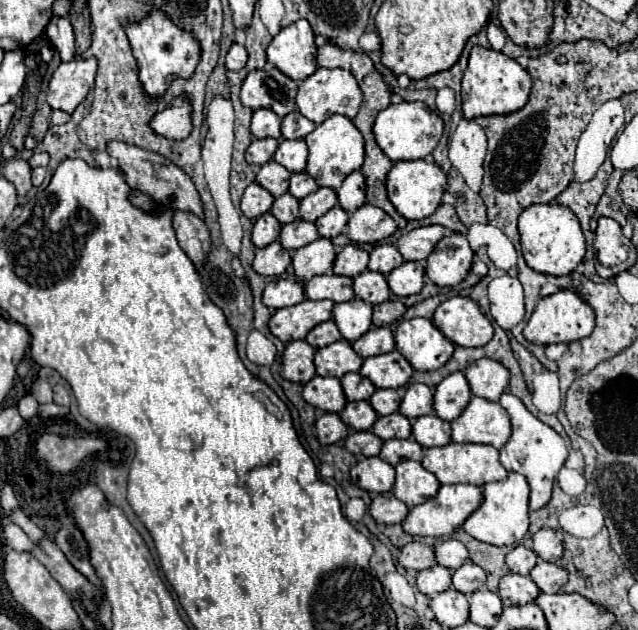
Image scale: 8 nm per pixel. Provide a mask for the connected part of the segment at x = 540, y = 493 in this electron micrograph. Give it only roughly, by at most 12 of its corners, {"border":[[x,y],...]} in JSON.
{"border":[[505,392],[513,434],[501,464],[531,486],[531,510],[551,500],[565,440]]}

